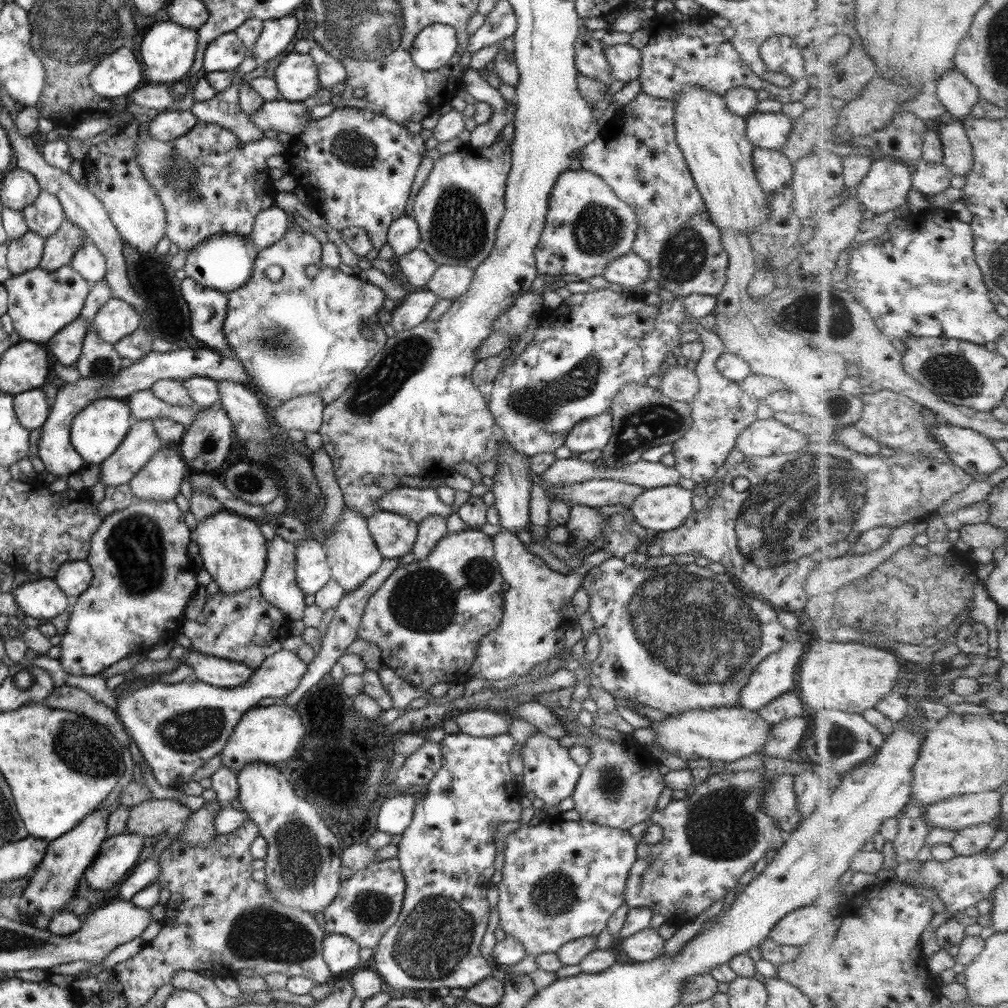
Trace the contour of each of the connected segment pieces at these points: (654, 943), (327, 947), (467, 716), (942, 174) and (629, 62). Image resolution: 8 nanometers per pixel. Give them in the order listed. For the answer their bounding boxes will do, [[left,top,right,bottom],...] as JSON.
[[619,926,664,963],[322,934,359,977],[452,707,508,737],[912,160,953,195],[602,43,640,82]]

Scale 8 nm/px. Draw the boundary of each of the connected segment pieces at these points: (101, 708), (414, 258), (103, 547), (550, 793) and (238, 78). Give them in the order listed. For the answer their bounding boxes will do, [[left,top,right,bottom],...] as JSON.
[[40,686,129,747],[397,248,437,287],[58,499,203,676],[519,731,580,816],[189,72,263,144]]

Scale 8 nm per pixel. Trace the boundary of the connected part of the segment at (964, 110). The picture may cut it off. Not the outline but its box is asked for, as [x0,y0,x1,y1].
[936,71,979,121]

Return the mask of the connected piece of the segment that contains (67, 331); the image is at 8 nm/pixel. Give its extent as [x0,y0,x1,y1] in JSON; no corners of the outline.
[45,315,88,366]

